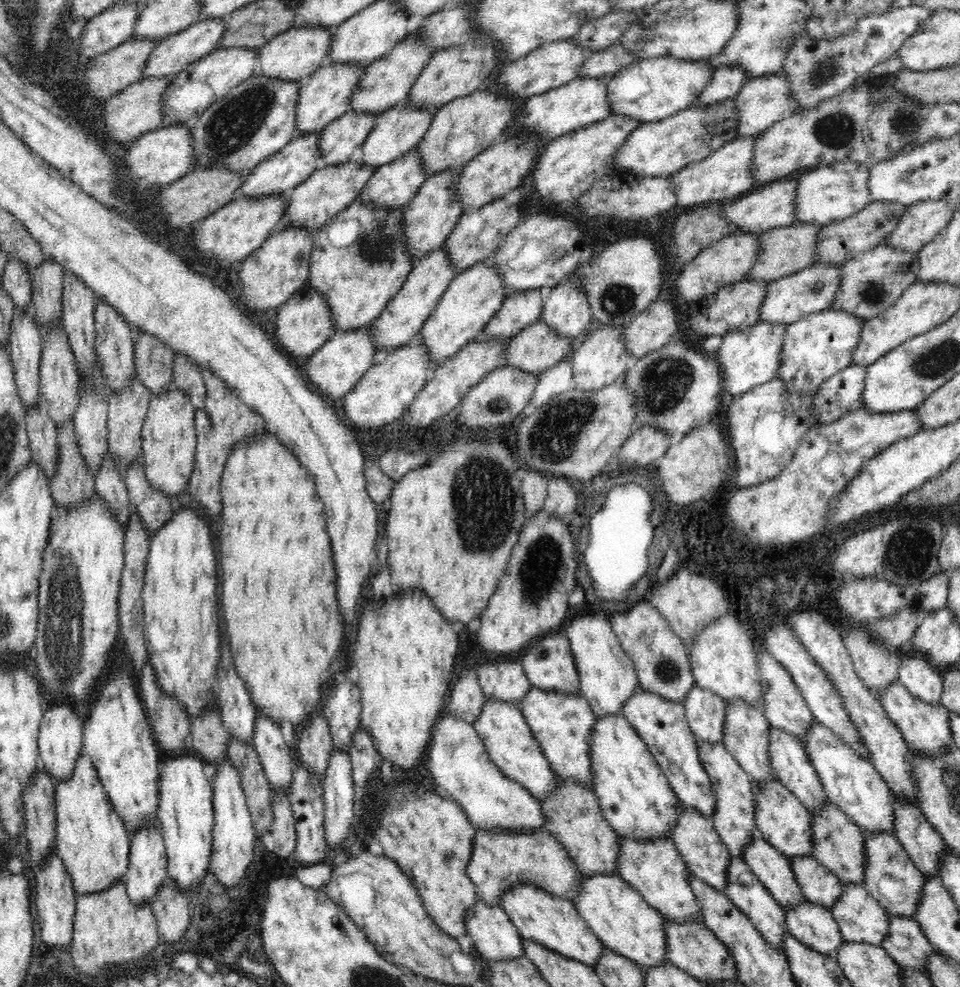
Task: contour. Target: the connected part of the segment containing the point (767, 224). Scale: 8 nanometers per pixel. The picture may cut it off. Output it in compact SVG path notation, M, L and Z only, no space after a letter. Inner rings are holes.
M784 180L783 182L770 182L760 188L741 196L721 208L721 217L731 222L741 232L761 234L779 227L787 227L795 220L795 196L797 180Z

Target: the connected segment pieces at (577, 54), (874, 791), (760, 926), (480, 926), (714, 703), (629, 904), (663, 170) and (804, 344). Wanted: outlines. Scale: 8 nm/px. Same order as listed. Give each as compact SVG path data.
M575 37L566 38L566 40L558 40L539 46L530 54L509 62L499 71L496 80L500 90L506 92L508 96L530 98L574 80L579 76L585 60L585 52L575 42Z
M814 722L808 728L806 736L797 738L806 747L806 753L832 804L838 806L867 834L872 834L872 832L894 833L895 795L871 761L862 758L835 732L820 722Z
M732 857L728 866L728 878L726 878L726 892L729 899L741 910L743 914L760 931L760 934L778 950L784 950L784 934L787 932L787 917L784 907L768 892L762 881L750 869L742 858Z
M481 899L476 902L474 908L470 908L465 915L468 934L473 938L473 946L484 958L494 960L516 960L524 956L522 937L520 931L515 928L508 914L500 906L488 906Z
M694 686L684 698L686 720L698 740L723 742L726 701L710 690Z
M618 874L583 875L577 900L572 900L582 919L604 943L606 949L634 961L641 968L660 966L668 962L667 920L661 917L641 896Z
M735 99L724 100L718 104L712 104L708 109L706 107L692 106L686 110L680 110L672 117L664 118L656 122L641 123L636 130L633 130L626 139L626 142L615 152L611 158L611 164L615 166L616 171L631 171L641 174L641 176L671 176L681 168L689 164L698 162L724 146L727 142L732 142L737 138L737 116L738 111L735 108Z
M830 308L789 324L782 344L778 380L800 394L817 391L828 378L852 365L852 355L860 342L864 323L864 319Z

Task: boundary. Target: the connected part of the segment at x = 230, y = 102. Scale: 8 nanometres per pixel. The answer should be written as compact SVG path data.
M256 72L206 108L191 130L191 170L225 166L249 174L260 162L284 148L296 135L299 82L266 78Z

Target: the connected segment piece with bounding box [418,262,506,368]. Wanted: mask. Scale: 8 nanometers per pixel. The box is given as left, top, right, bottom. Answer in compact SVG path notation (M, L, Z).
M476 262L476 265L457 273L419 333L418 340L424 341L424 347L432 360L432 368L443 366L470 341L482 337L486 324L502 308L505 293L503 280L495 265L488 267L484 262Z

